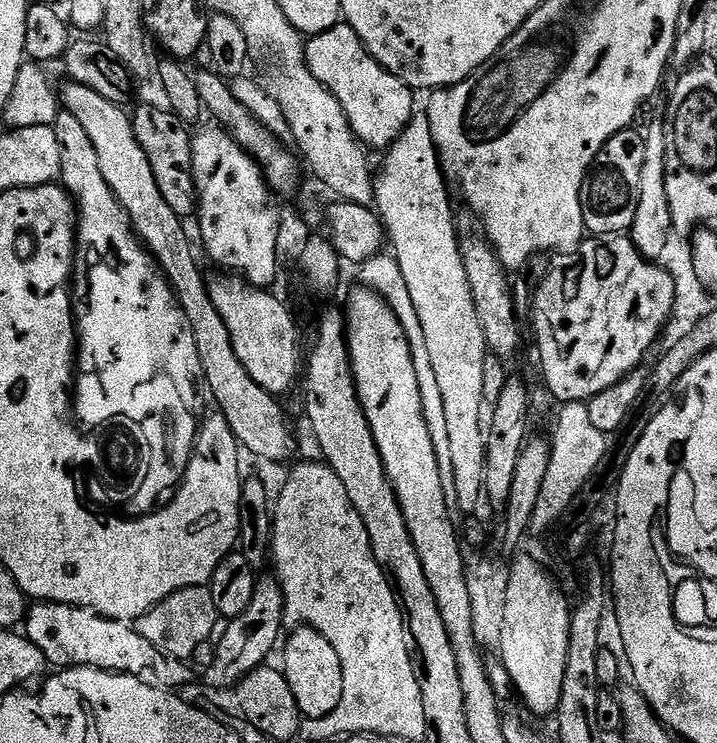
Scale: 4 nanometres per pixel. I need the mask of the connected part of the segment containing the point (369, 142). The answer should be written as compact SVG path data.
M341 22L330 30L319 32L306 44L308 68L338 98L342 110L347 114L352 133L369 149L387 150L411 123L413 89L400 77L389 72L368 52L352 27Z

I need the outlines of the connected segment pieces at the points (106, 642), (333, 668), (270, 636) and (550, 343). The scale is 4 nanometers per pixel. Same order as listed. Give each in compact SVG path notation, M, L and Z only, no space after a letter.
M33 603L26 617L26 636L34 645L39 643L44 647L43 653L48 652L52 660L60 661L62 665L83 663L102 666L106 672L123 672L138 677L148 674L144 672L153 672L161 685L172 690L180 690L183 684L192 680L192 672L185 661L159 652L150 642L146 642L146 638L142 638L142 634L136 632L131 623L112 620L76 604Z
M300 626L296 632L283 645L284 664L282 671L284 677L290 682L290 690L294 690L294 698L300 707L301 717L309 720L321 720L330 714L342 702L344 679L342 666L338 658L338 650L318 630L307 626Z
M275 575L257 579L256 589L250 598L250 606L242 610L242 614L231 617L227 621L228 629L219 633L216 644L216 657L202 677L203 683L214 686L218 690L235 689L240 681L246 679L256 668L265 663L264 660L281 643L280 631L286 628L284 623L284 590Z
M631 235L592 236L591 238L585 239L579 245L576 254L577 256L573 258L572 264L568 260L562 261L561 264L559 261L551 269L548 277L540 283L539 288L535 291L532 317L530 319L532 324L536 323L536 344L540 347L540 364L544 367L544 378L548 382L549 390L560 399L560 402L588 402L592 397L609 389L610 386L614 386L618 381L626 379L632 371L641 367L645 363L644 355L651 350L652 343L655 345L661 339L661 333L667 321L673 319L673 308L675 306L674 278L668 272L667 268L661 266L659 263L646 259L634 246Z

